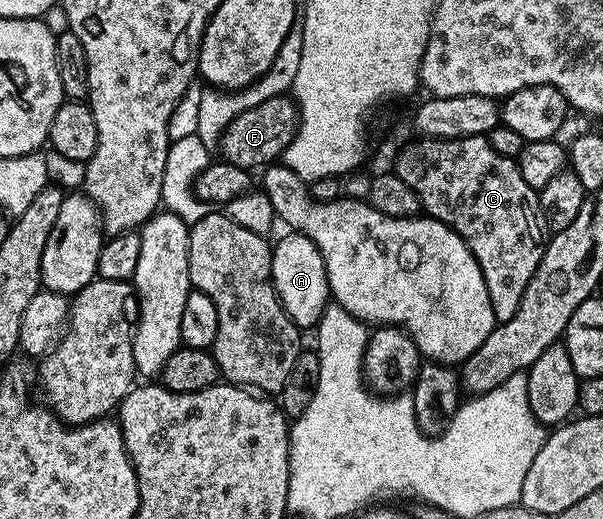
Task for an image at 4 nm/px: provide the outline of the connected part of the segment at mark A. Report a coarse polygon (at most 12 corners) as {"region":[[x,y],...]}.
{"region":[[294,231],[274,242],[271,280],[300,331],[329,304],[321,251]]}

